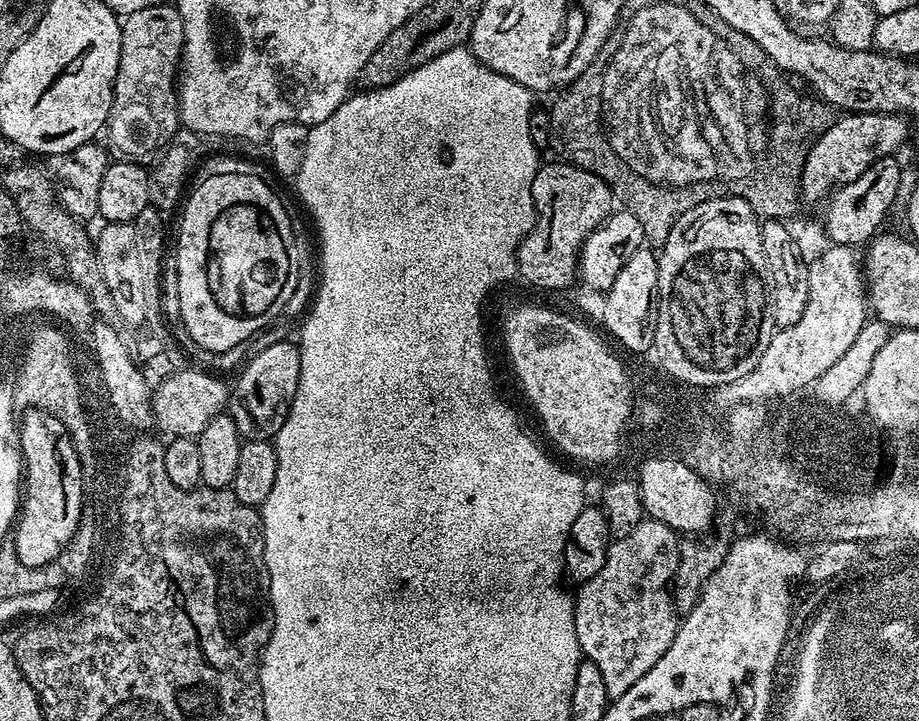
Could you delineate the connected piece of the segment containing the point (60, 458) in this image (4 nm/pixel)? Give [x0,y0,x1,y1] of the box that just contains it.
[14,407,86,567]

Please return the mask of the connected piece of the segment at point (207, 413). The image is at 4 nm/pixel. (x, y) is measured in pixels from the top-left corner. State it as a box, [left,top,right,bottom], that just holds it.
[153,368,230,438]

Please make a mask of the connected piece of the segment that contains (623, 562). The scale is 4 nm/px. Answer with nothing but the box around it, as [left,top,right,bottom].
[574,518,681,698]

